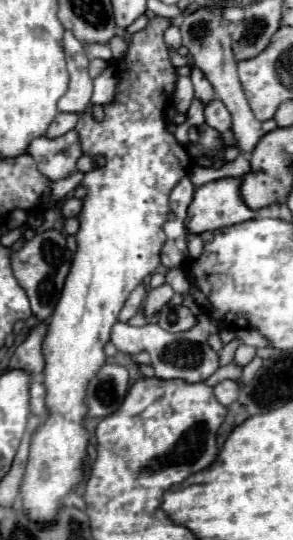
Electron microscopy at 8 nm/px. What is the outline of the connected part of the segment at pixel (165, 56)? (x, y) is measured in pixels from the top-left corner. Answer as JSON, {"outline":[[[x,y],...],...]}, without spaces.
{"outline":[[[155,16],[149,20],[147,28],[137,32],[125,56],[117,62],[117,90],[109,104],[103,106],[105,118],[95,120],[91,112],[85,112],[77,122],[77,134],[81,142],[83,154],[95,158],[103,156],[105,166],[93,166],[85,176],[81,186],[87,190],[83,198],[83,208],[77,216],[81,224],[81,232],[77,232],[77,252],[71,262],[71,272],[65,280],[63,294],[49,318],[47,336],[43,340],[43,384],[47,390],[47,418],[35,430],[31,438],[29,464],[21,480],[21,504],[35,524],[55,524],[59,510],[65,506],[65,498],[69,492],[77,488],[85,474],[87,462],[87,446],[89,446],[89,430],[85,428],[87,416],[87,386],[91,378],[99,372],[99,366],[107,364],[105,344],[111,340],[111,328],[119,318],[119,312],[135,286],[139,286],[147,276],[151,276],[159,268],[159,254],[165,244],[163,224],[171,212],[169,194],[181,182],[181,178],[189,172],[191,156],[189,152],[175,140],[175,136],[167,130],[167,110],[173,102],[173,92],[177,88],[177,68],[171,64],[171,56],[167,44],[163,40],[165,30],[171,26],[171,18]]]}

